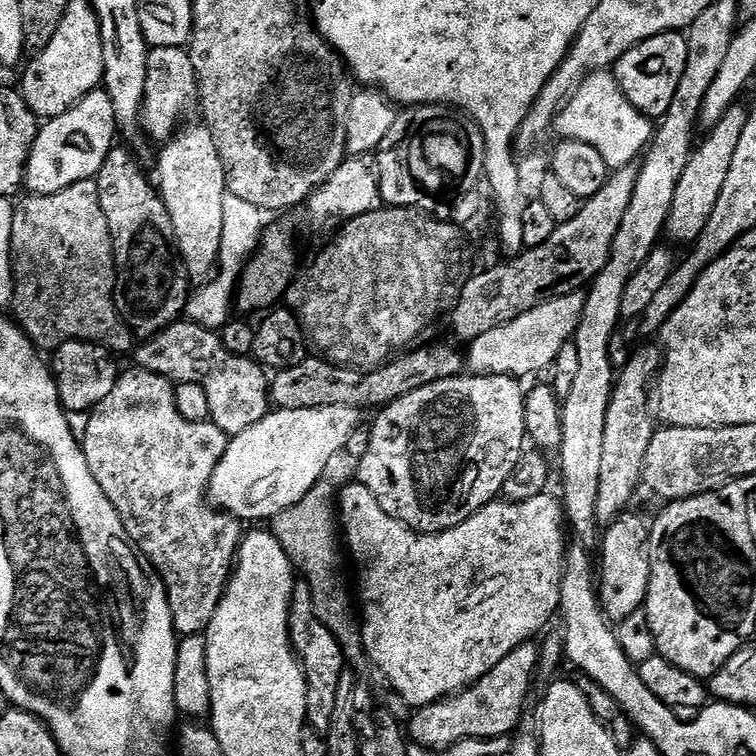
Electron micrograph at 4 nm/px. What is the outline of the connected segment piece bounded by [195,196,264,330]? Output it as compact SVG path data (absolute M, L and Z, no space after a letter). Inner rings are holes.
M230 196L227 197L224 210L224 226L222 230L221 252L219 253L218 267L215 276L212 278L212 290L210 290L210 300L204 294L202 300L195 300L198 310L198 321L206 320L204 318L204 308L210 304L210 329L220 330L230 320L230 308L233 304L234 297L239 285L239 279L244 271L244 266L250 260L259 247L264 232L262 226L263 211L255 201L247 197Z

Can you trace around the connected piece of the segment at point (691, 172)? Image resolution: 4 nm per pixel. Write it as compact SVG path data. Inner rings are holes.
M743 103L731 104L726 110L724 117L714 125L707 133L708 137L702 139L695 145L695 149L688 160L680 181L674 190L673 198L670 201L670 210L666 223L666 232L674 239L681 240L682 243L691 245L706 230L706 222L710 222L710 214L714 214L714 206L718 206L718 198L722 194L722 188L726 186L726 178L730 175L730 166L734 163L734 152L738 150L738 142L742 138L742 132L748 121L749 109L743 108Z

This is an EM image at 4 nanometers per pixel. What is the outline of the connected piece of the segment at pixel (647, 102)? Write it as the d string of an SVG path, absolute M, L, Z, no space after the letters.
M683 31L660 32L620 55L614 65L614 75L622 94L634 105L637 112L642 112L649 118L666 116L678 91L683 71L686 70L687 48L688 38Z

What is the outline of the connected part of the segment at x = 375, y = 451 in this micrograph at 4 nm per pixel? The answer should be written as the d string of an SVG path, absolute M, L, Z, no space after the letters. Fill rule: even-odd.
M453 374L444 376L440 380L430 382L410 394L400 396L396 400L383 405L372 424L372 437L368 440L368 449L360 456L359 483L365 484L380 498L380 505L389 512L401 524L416 529L419 533L444 532L447 528L458 526L468 520L475 512L482 510L493 500L501 495L504 483L511 481L515 474L515 468L519 464L521 456L526 451L526 441L529 439L524 417L525 389L520 389L521 381L511 374L467 374L460 376Z

